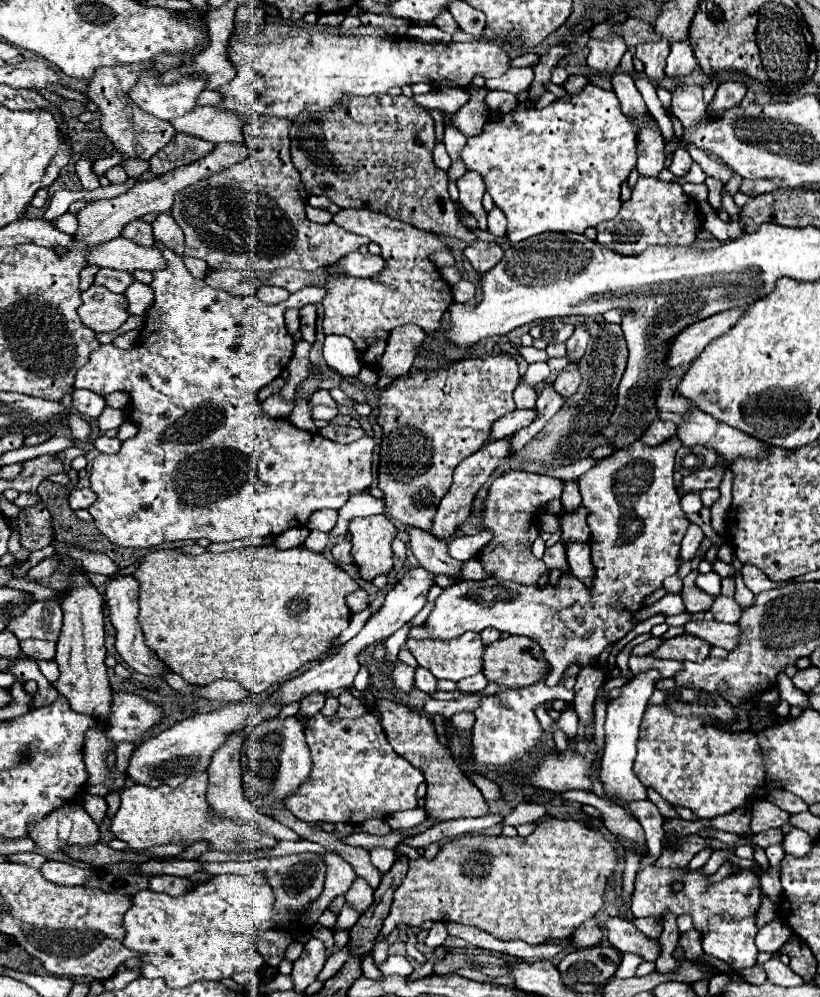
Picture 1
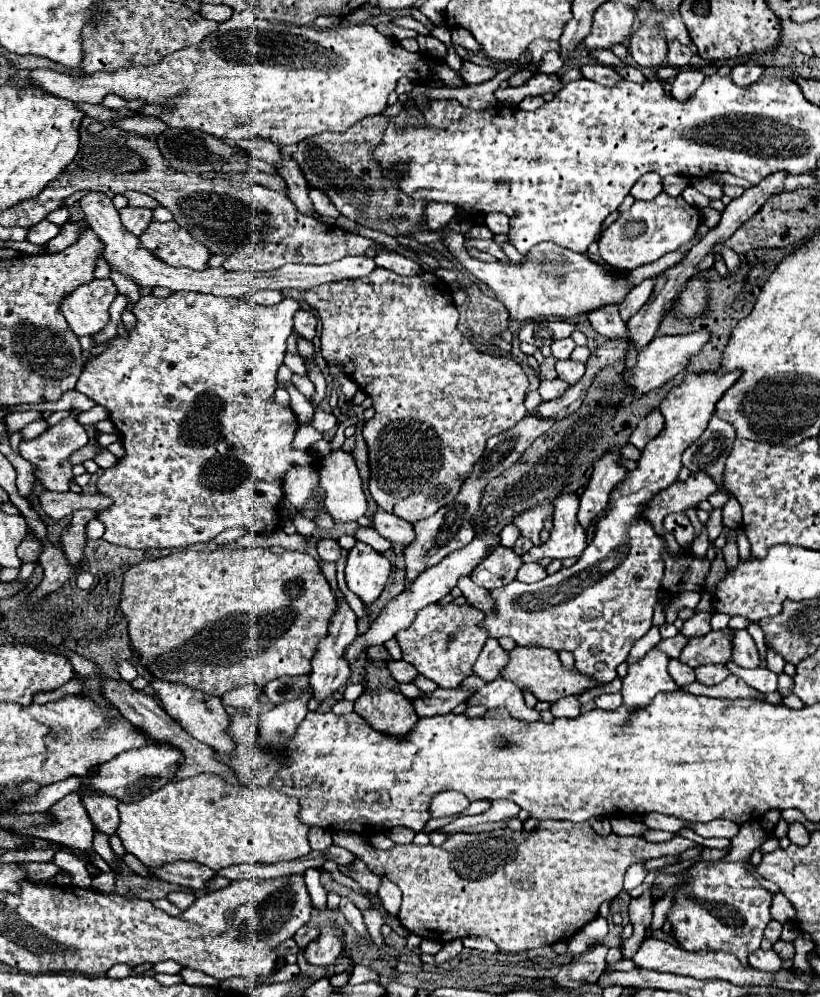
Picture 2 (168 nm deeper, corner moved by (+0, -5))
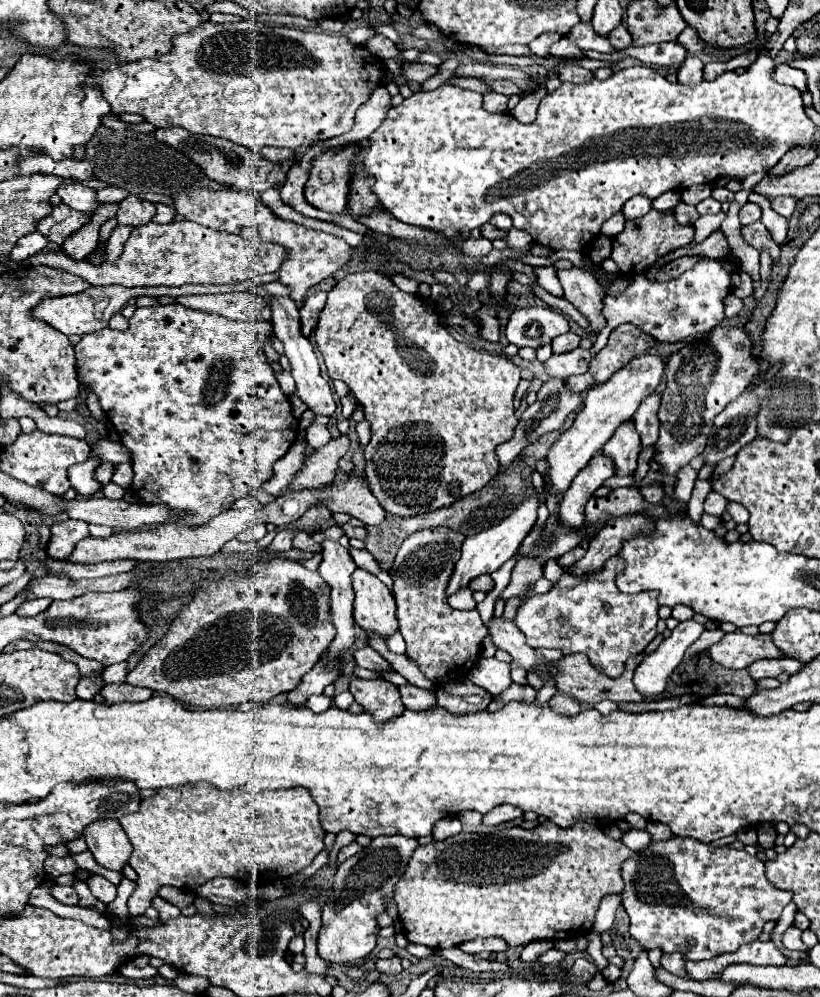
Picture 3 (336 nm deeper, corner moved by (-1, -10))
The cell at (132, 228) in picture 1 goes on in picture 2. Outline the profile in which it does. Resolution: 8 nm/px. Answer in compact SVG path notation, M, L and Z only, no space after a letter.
M126 207L120 211L120 219L122 219L122 225L132 235L140 237L152 221L152 211L150 209L138 209L138 207Z

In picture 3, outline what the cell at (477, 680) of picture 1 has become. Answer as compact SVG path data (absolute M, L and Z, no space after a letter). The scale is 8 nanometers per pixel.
M411 684L399 686L399 694L401 694L401 700L403 700L405 708L409 708L409 710L421 710L421 708L437 706L437 700L435 700L433 692L421 690L421 688L411 686Z

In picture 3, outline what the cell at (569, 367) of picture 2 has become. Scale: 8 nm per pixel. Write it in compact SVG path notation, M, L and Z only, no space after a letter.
M575 348L565 354L553 354L543 366L549 376L569 378L573 374L585 374L591 358L593 358L593 352L583 350L583 348Z

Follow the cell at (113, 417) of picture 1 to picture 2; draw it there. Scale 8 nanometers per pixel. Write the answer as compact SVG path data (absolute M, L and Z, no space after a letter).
M102 447L102 449L98 451L98 455L94 457L94 463L96 463L98 467L106 469L106 467L112 467L112 465L116 463L116 457L114 457L106 447Z

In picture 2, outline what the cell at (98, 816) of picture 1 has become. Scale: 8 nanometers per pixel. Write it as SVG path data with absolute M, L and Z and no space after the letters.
M96 831L96 833L94 833L92 845L94 845L94 851L96 851L108 865L112 865L112 863L116 861L116 855L114 855L114 851L112 851L110 845L108 845L108 837L106 837L102 831Z

